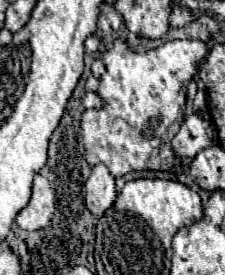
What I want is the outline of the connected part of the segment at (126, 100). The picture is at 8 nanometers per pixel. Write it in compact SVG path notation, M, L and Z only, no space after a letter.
M115 39L107 53L101 53L107 73L99 77L99 95L105 107L81 115L81 137L89 167L105 163L115 177L133 171L183 173L187 163L171 147L185 119L187 85L197 75L207 55L203 41L167 41L153 51L133 51L127 41Z

